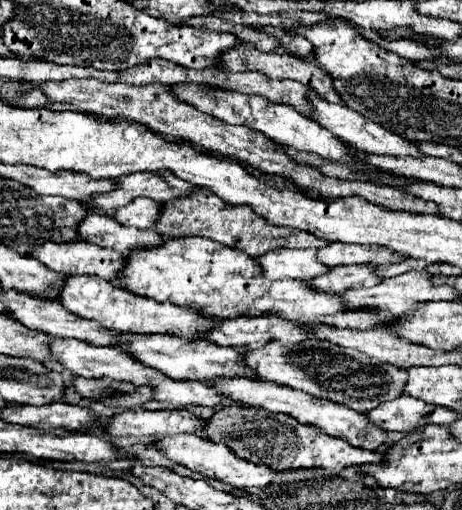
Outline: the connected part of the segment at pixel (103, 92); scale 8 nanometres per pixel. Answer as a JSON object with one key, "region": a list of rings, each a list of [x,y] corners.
{"region":[[[69,79],[61,83],[51,83],[51,81],[41,83],[39,87],[43,89],[43,93],[47,93],[47,97],[51,97],[53,103],[63,103],[71,111],[85,111],[85,113],[103,115],[107,119],[127,119],[127,121],[143,123],[155,133],[175,135],[183,141],[191,141],[197,147],[205,147],[219,155],[227,155],[227,157],[245,161],[249,165],[255,165],[257,169],[263,169],[269,175],[291,177],[297,185],[315,189],[329,199],[359,195],[365,201],[385,209],[401,209],[401,211],[415,211],[415,213],[429,213],[429,215],[439,213],[439,207],[433,201],[423,201],[419,197],[413,197],[411,193],[405,193],[403,189],[387,189],[381,185],[371,185],[367,181],[331,181],[331,177],[323,177],[321,173],[315,173],[315,169],[307,169],[307,165],[295,165],[295,161],[291,161],[279,145],[267,141],[263,133],[251,133],[251,129],[243,129],[239,125],[227,125],[225,121],[219,121],[207,113],[201,113],[193,105],[177,101],[167,85],[135,87],[135,85],[109,85],[95,79],[85,79],[85,81]]]}

